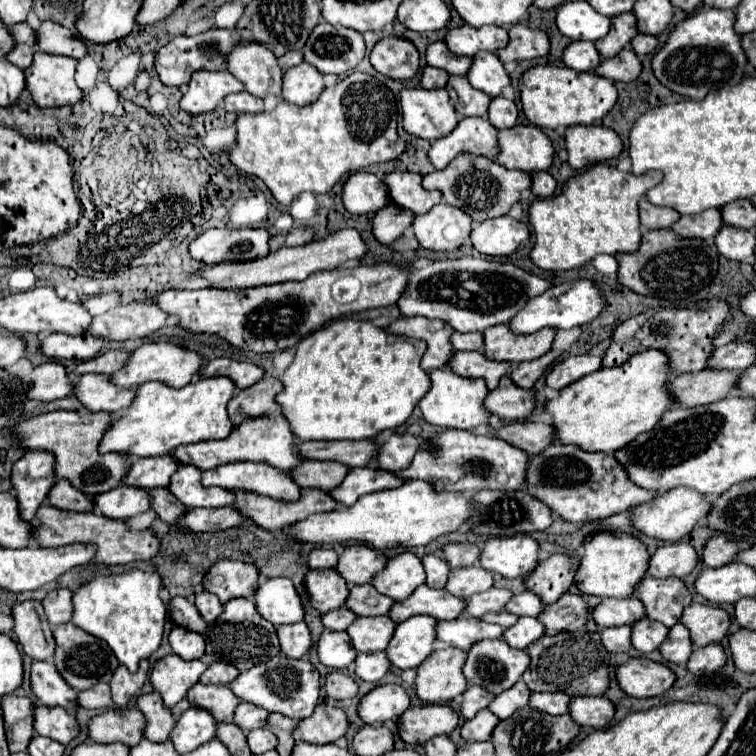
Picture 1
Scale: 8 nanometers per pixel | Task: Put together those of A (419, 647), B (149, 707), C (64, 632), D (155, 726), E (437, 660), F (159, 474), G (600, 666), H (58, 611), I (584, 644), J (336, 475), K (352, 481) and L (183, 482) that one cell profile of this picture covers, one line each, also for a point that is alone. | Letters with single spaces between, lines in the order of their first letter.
A
B D
C
E
F
G I
H
J
K
L

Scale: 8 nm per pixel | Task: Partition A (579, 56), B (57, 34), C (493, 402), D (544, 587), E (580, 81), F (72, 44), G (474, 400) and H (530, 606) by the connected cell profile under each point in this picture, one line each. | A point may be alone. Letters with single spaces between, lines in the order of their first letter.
A
B F
C
D
E
G
H

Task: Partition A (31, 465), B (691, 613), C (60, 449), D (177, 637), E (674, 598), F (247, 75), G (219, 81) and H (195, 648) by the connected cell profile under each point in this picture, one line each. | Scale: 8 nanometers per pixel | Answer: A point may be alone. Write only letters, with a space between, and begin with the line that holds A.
A
B
C
D H
E
F
G

